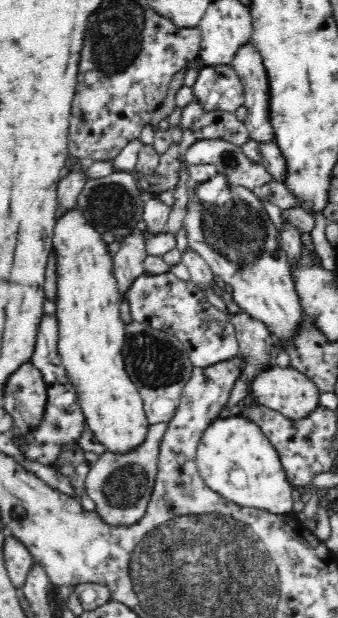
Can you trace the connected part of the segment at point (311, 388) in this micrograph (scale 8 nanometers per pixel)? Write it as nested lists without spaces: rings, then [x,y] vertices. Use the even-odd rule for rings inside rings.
[[[275,362],[259,369],[249,381],[251,388],[250,398],[257,399],[259,403],[283,413],[291,419],[306,417],[317,405],[319,405],[319,392],[317,386],[310,378],[297,370],[293,365],[277,366]]]

